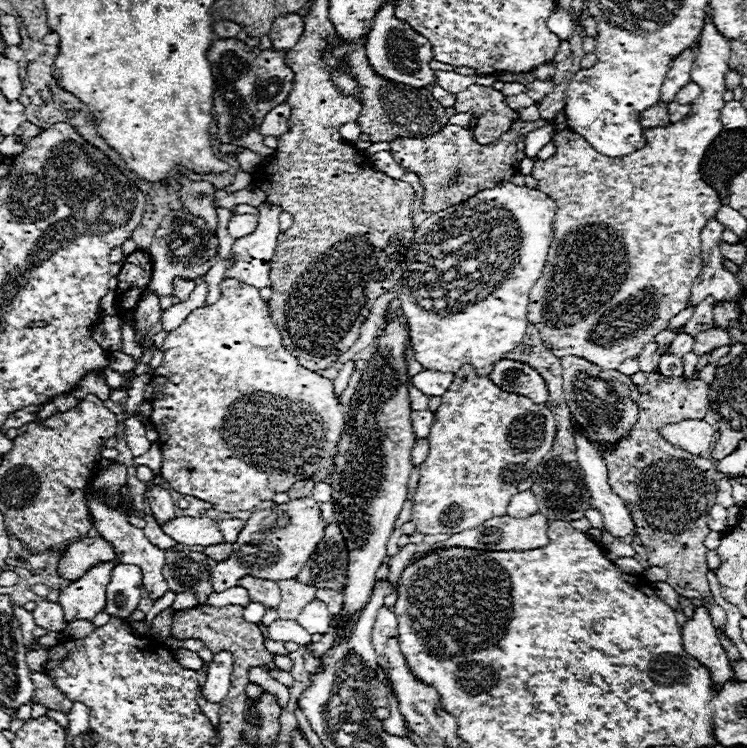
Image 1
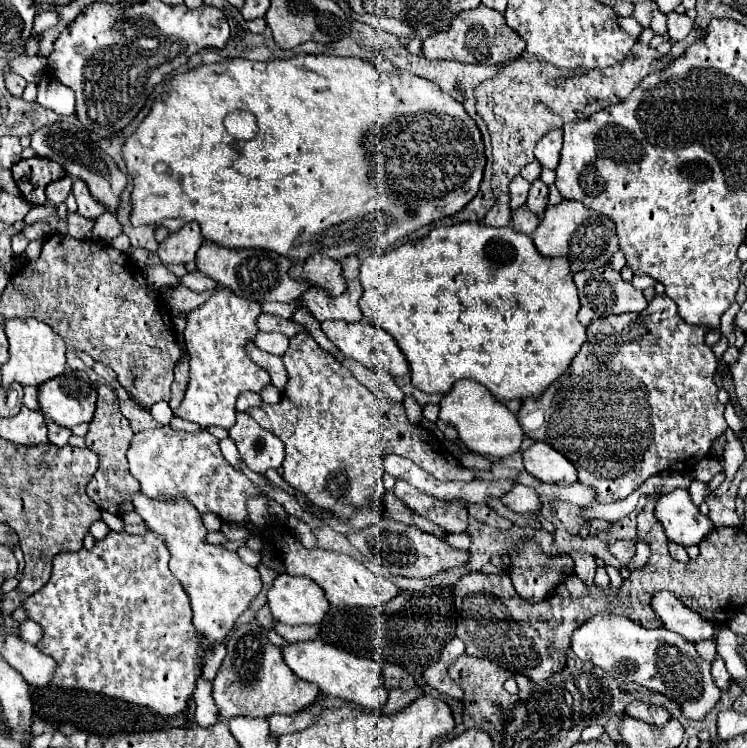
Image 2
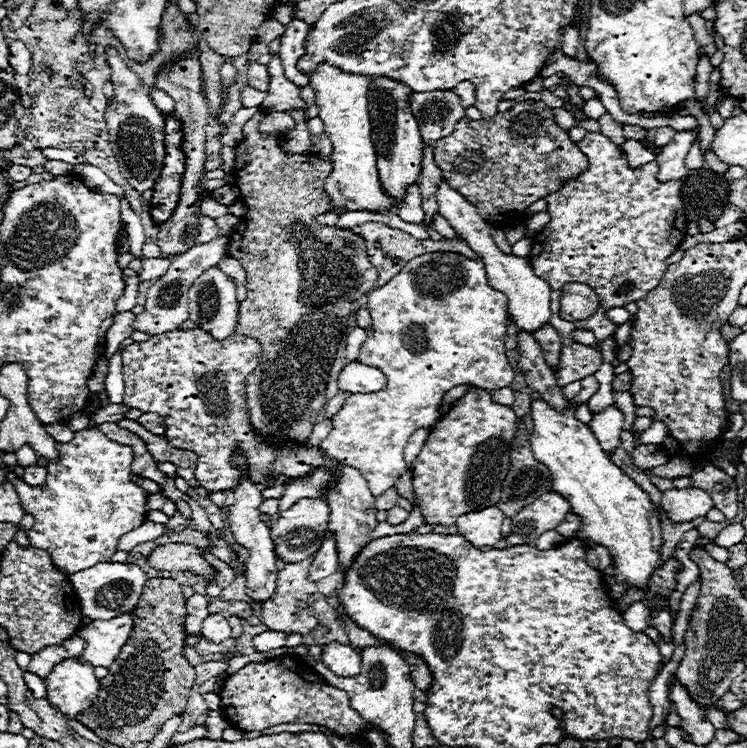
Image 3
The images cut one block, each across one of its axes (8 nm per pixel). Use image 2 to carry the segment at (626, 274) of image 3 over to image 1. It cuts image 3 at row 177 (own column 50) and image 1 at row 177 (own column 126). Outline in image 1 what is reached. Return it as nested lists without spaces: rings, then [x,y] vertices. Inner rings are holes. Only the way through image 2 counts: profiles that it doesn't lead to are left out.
[[[706,18],[704,22],[704,28],[702,28],[702,34],[698,38],[698,46],[700,46],[700,52],[694,60],[694,66],[692,66],[692,82],[696,82],[702,90],[702,94],[692,102],[692,108],[690,112],[680,120],[680,122],[674,122],[674,124],[668,124],[664,127],[648,128],[644,134],[648,138],[648,144],[632,154],[626,154],[626,156],[620,156],[620,158],[610,158],[610,156],[604,156],[600,152],[596,152],[580,134],[572,132],[572,130],[562,130],[554,136],[554,146],[556,146],[556,154],[548,160],[536,160],[534,162],[534,170],[532,170],[532,176],[536,178],[538,182],[538,190],[546,192],[548,196],[552,196],[552,200],[556,200],[558,204],[558,210],[556,210],[556,216],[554,216],[554,238],[552,238],[552,244],[550,244],[550,250],[548,250],[548,260],[546,260],[546,268],[544,268],[544,276],[536,282],[536,286],[532,288],[530,292],[530,304],[528,304],[528,320],[540,330],[540,338],[542,342],[546,344],[546,348],[552,348],[552,352],[556,352],[556,356],[564,358],[564,356],[580,356],[600,368],[618,368],[626,358],[630,356],[636,356],[644,344],[648,344],[650,340],[654,340],[654,336],[662,330],[668,328],[670,320],[686,308],[686,302],[692,294],[692,284],[694,280],[700,276],[700,270],[702,270],[702,242],[700,242],[700,232],[702,228],[706,226],[706,222],[710,218],[716,216],[718,208],[722,206],[722,200],[718,198],[716,190],[712,186],[708,186],[702,176],[700,176],[700,162],[704,158],[704,152],[708,150],[708,146],[714,142],[714,138],[724,130],[724,124],[720,120],[720,112],[724,108],[724,90],[726,90],[726,82],[724,82],[724,76],[728,72],[728,58],[730,58],[730,42],[716,30],[716,26],[712,24],[710,18]]]

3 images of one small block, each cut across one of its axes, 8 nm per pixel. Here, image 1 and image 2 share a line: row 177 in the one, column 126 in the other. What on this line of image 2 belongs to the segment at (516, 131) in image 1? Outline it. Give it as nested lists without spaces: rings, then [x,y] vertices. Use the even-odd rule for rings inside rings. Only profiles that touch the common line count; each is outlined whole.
[[[98,384],[98,404],[96,404],[96,414],[94,420],[90,422],[90,430],[86,434],[86,446],[94,450],[100,458],[100,468],[86,486],[86,494],[102,508],[102,510],[112,510],[112,512],[130,512],[132,508],[132,494],[140,490],[138,482],[132,478],[126,462],[126,450],[130,446],[130,440],[134,432],[130,430],[130,422],[122,416],[120,406],[118,406],[118,396],[116,392],[106,386]]]

